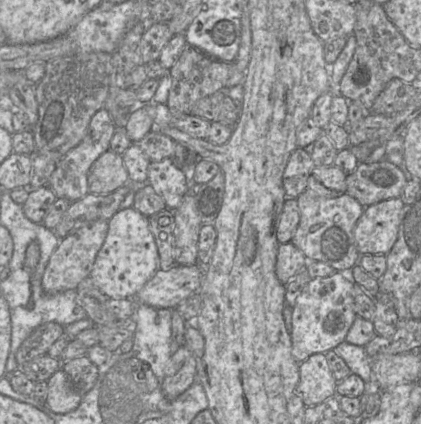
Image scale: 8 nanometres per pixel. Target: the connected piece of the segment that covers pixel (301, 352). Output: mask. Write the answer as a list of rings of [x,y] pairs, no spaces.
[[[347,273],[311,279],[297,297],[292,310],[291,353],[301,363],[314,353],[326,353],[345,341],[355,318],[354,282]]]

